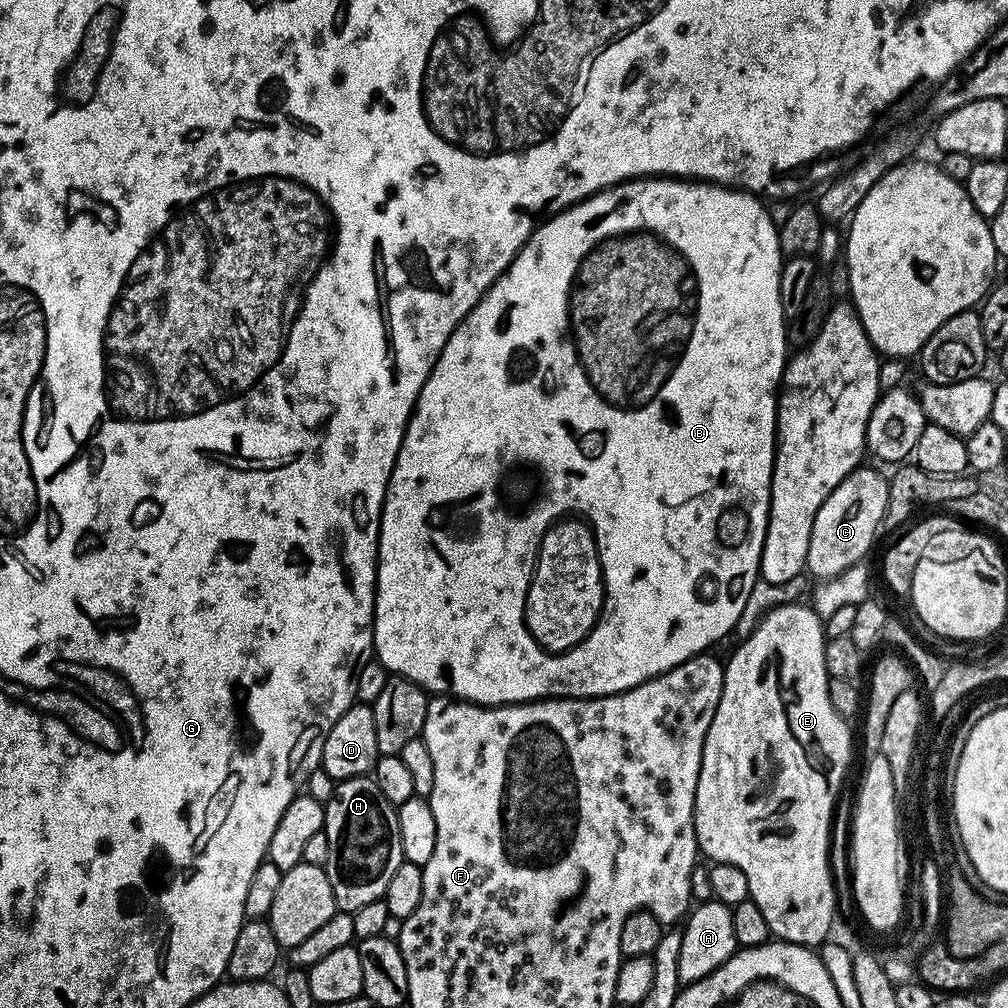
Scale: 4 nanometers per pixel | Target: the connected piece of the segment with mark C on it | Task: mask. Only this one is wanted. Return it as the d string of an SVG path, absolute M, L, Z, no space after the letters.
M861 466L842 478L822 502L810 534L807 571L821 581L840 577L847 568L861 563L872 548L872 539L880 532L880 523L888 505L888 480L880 472Z

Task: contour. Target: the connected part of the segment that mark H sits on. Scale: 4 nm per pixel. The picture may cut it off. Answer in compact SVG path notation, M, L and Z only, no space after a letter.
M371 775L339 781L334 794L324 805L324 833L330 842L330 858L326 871L330 878L330 890L334 890L339 911L354 913L369 902L384 898L386 886L390 886L390 877L405 859L396 810L397 805L391 804L386 794L382 794L378 782Z

